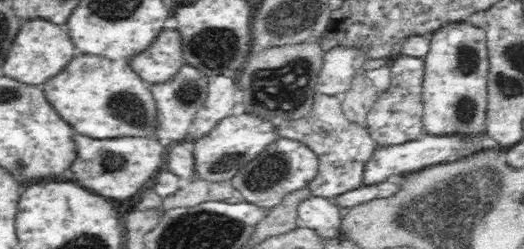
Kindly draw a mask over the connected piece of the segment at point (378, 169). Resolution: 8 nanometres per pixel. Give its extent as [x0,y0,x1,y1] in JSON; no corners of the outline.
[362,135,498,186]

